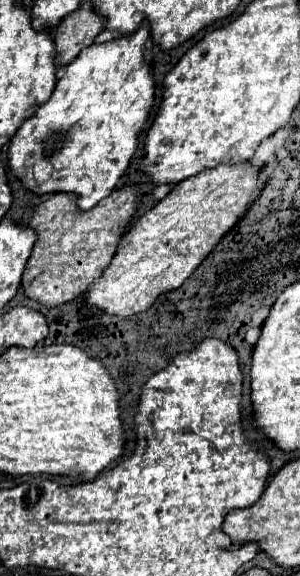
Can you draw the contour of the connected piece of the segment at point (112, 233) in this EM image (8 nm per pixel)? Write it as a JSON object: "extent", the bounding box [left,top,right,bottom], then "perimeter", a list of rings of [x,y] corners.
{"extent":[21,185,137,307],"perimeter":[[[133,185],[113,191],[89,211],[79,211],[75,197],[69,193],[55,193],[43,201],[31,213],[29,221],[21,221],[23,227],[27,223],[27,227],[37,233],[33,253],[27,261],[21,281],[23,293],[45,307],[57,307],[83,295],[111,263],[123,229],[131,221],[135,207],[137,197]]]}

